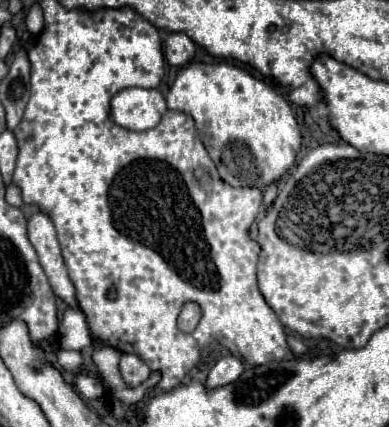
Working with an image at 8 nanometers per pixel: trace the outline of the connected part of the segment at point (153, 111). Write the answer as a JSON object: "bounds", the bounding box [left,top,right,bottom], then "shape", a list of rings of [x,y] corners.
{"bounds":[110,89,166,131],"shape":[[[122,89],[110,101],[110,119],[130,131],[156,127],[166,111],[166,101],[158,89]]]}

